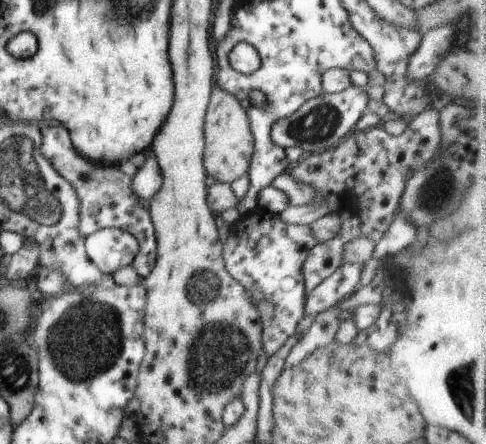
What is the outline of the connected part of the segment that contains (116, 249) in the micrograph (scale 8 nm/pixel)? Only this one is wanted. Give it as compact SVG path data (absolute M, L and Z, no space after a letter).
M116 227L103 228L88 235L85 244L92 264L106 274L131 265L140 250L140 244L132 234Z

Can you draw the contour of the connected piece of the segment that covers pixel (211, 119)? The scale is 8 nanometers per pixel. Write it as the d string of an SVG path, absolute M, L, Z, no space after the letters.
M216 85L212 87L204 130L203 163L207 174L218 182L228 184L232 184L234 180L244 176L248 172L255 145L249 118L244 112L244 107L240 106L240 102L232 94L228 94L226 90L220 90Z

